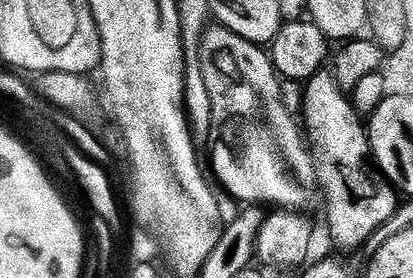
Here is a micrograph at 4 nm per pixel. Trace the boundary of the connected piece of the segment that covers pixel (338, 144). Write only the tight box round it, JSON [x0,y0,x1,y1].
[305,74,396,251]

